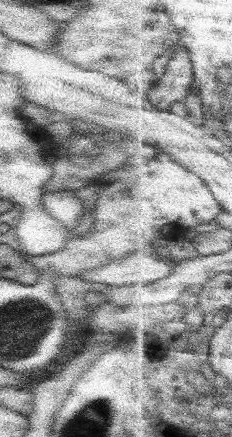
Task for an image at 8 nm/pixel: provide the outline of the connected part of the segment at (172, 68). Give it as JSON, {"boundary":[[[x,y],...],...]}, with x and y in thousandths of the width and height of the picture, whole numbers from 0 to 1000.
{"boundary":[[[772,108],[741,133],[703,144],[703,158],[642,197],[642,227],[677,249],[737,254],[767,233],[797,233],[841,190],[841,160],[819,119],[802,108]]]}

